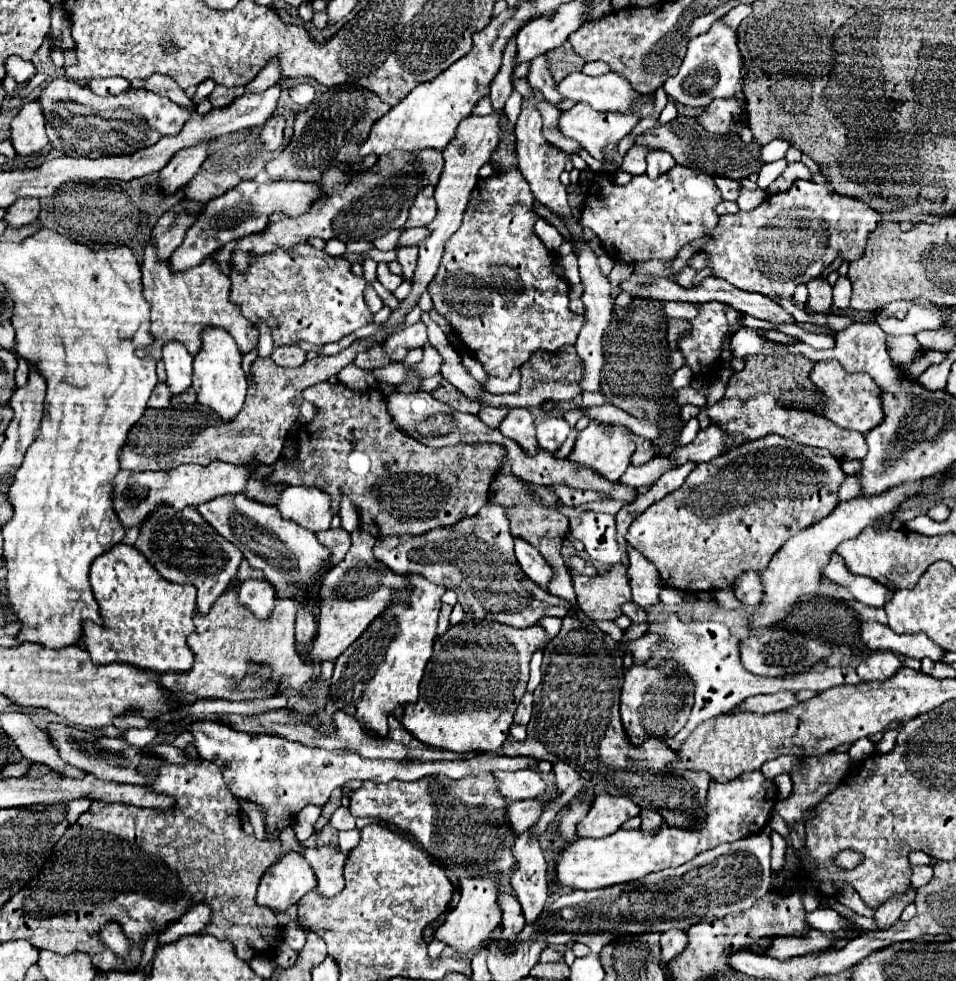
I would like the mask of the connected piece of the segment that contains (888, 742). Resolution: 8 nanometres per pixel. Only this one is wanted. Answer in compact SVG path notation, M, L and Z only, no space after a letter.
M902 724L898 728L894 728L894 730L886 730L882 740L876 744L876 752L890 752L894 748L894 744L896 744L896 736L898 736L900 728L902 728Z

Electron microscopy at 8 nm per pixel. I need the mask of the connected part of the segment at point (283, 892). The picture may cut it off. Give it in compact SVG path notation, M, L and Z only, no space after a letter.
M288 852L266 870L258 886L258 904L272 910L288 910L306 892L314 890L316 876L298 852Z

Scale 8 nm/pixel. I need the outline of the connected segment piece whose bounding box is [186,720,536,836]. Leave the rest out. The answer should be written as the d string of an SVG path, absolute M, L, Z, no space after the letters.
M192 720L186 724L186 730L194 736L198 754L210 762L214 762L224 774L224 782L228 790L236 798L252 800L260 804L266 812L266 832L270 836L278 836L278 822L292 822L296 814L308 806L318 804L324 806L330 798L330 792L336 786L356 778L356 780L372 780L372 782L390 782L390 780L418 780L430 774L446 774L450 778L462 778L476 772L498 772L498 770L524 770L534 768L534 758L522 756L494 756L484 754L472 760L440 760L440 762L384 762L384 760L364 760L358 754L334 754L324 748L310 748L300 742L290 742L280 736L268 734L248 734L236 732L224 724L210 720Z

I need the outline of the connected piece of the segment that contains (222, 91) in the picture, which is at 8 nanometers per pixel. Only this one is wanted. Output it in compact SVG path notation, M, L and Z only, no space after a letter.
M216 86L214 90L212 90L212 94L210 94L210 102L212 102L212 106L214 108L224 108L224 106L228 106L234 98L238 98L238 96L242 96L244 94L244 90L242 90L242 86L240 88L224 88L224 86Z

